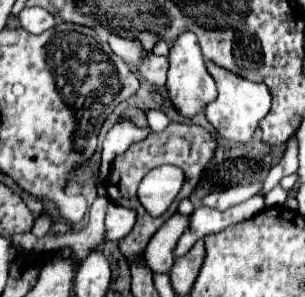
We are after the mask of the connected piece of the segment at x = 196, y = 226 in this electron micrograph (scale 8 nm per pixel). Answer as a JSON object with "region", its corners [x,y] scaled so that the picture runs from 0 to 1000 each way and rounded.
{"region":[[[839,657],[839,663],[826,663],[826,670],[813,670],[787,690],[767,690],[741,710],[689,704],[675,690],[643,697],[623,724],[623,751],[616,751],[610,778],[597,785],[597,798],[584,811],[584,832],[577,832],[570,859],[577,865],[610,859],[649,805],[662,805],[689,785],[721,785],[728,771],[741,771],[754,758],[774,758],[780,744],[820,737],[820,731],[846,724],[859,704],[866,704],[866,663],[859,657]]]}

